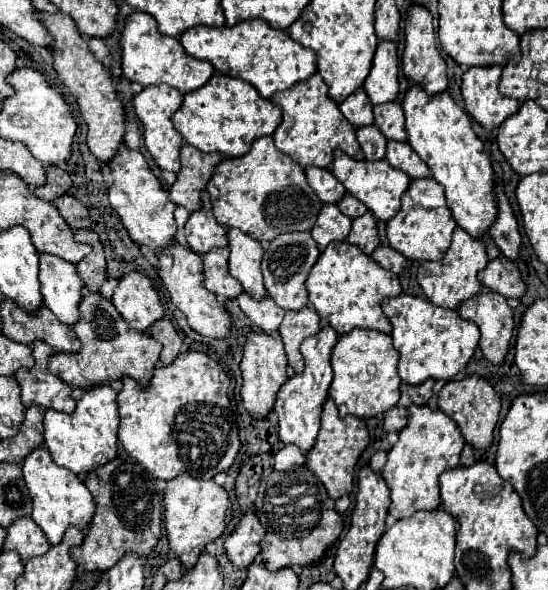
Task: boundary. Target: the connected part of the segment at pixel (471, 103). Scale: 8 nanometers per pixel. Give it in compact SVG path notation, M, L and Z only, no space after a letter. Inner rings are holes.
M470 67L462 75L462 97L468 113L486 129L498 127L506 117L518 111L518 99L506 99L498 91L502 67Z

